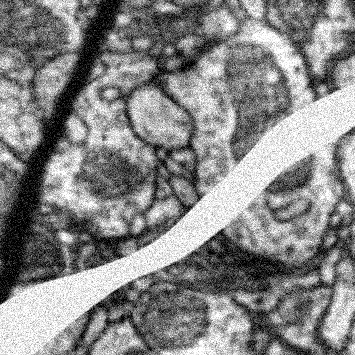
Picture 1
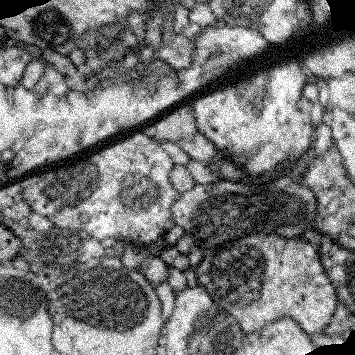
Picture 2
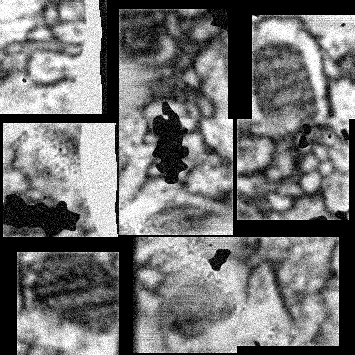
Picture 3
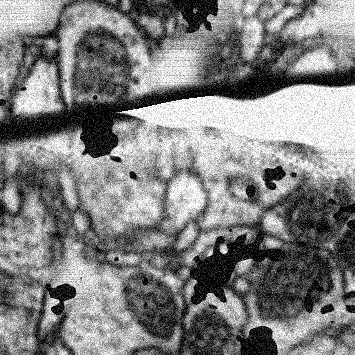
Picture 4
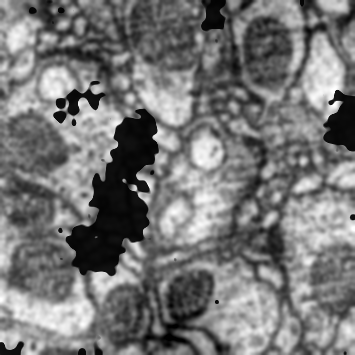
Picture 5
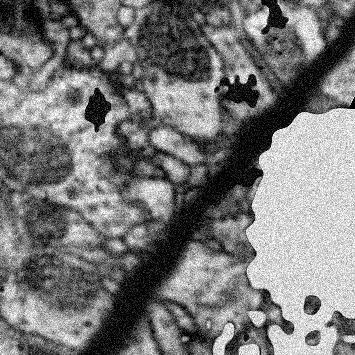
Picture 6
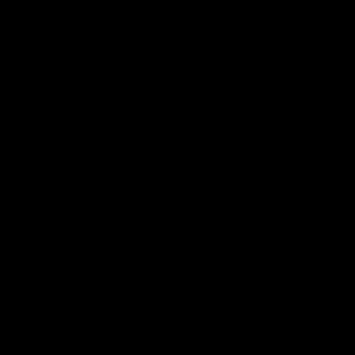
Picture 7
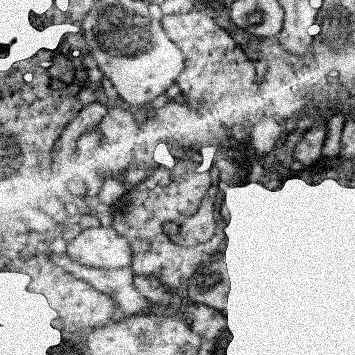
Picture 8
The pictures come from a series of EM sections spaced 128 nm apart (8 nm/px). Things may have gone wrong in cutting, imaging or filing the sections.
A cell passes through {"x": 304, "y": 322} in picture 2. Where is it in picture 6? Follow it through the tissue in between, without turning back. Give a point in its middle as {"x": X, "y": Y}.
{"x": 221, "y": 288}

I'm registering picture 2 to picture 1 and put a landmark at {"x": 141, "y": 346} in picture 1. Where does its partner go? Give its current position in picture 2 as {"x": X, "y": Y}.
{"x": 222, "y": 321}

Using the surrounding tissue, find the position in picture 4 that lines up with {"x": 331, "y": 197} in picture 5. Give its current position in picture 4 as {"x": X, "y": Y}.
{"x": 6, "y": 195}

